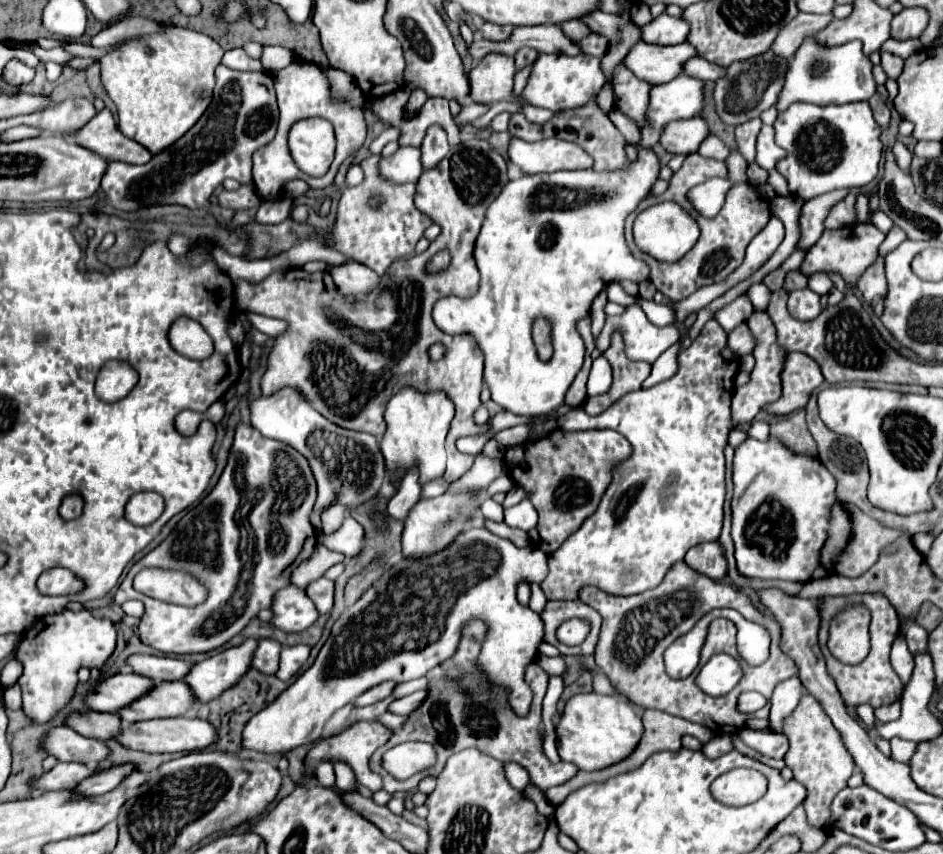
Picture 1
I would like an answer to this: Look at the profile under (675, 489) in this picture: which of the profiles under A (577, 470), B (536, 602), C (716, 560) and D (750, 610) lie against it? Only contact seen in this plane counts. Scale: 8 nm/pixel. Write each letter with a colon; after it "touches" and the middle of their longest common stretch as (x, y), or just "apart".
A: touches (612, 471)
B: touches (543, 592)
C: touches (697, 544)
D: touches (628, 595)

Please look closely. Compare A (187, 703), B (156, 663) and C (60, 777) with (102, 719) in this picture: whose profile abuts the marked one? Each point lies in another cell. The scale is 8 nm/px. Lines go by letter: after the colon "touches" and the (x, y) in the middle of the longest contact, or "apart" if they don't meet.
A: touches (120, 718)
B: apart
C: apart

